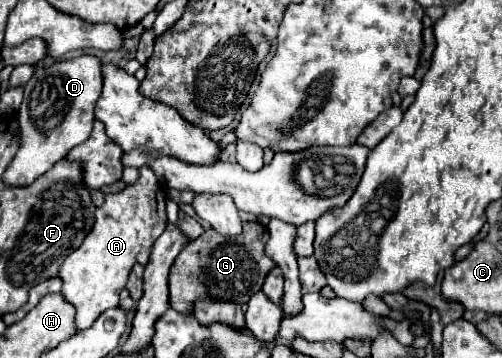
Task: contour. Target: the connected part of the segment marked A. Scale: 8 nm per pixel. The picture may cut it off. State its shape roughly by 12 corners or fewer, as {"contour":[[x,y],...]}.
{"contour":[[149,166],[59,270],[77,330],[119,304],[167,224]]}

